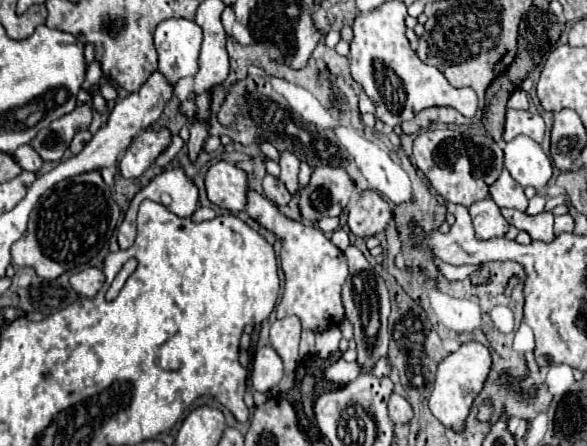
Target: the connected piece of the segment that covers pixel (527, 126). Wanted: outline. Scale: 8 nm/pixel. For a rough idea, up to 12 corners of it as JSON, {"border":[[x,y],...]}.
{"border":[[507,110],[503,140],[543,140],[545,122],[529,110]]}

